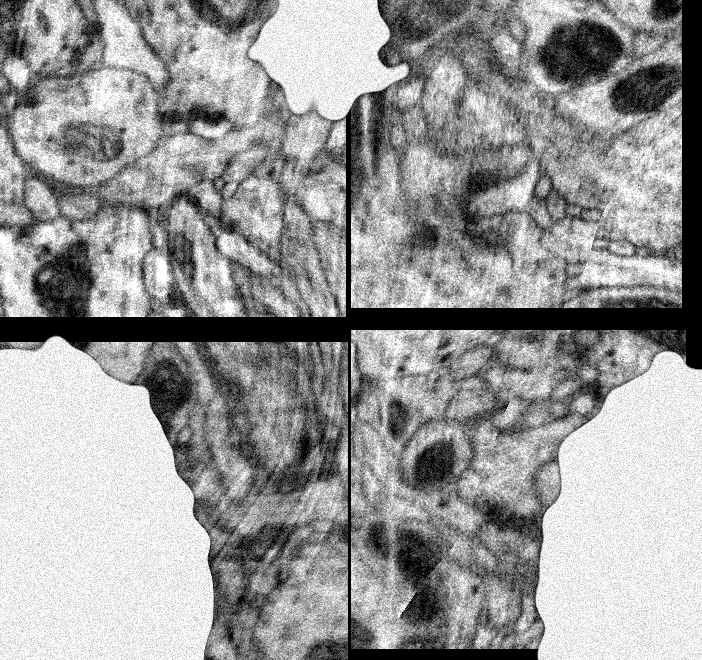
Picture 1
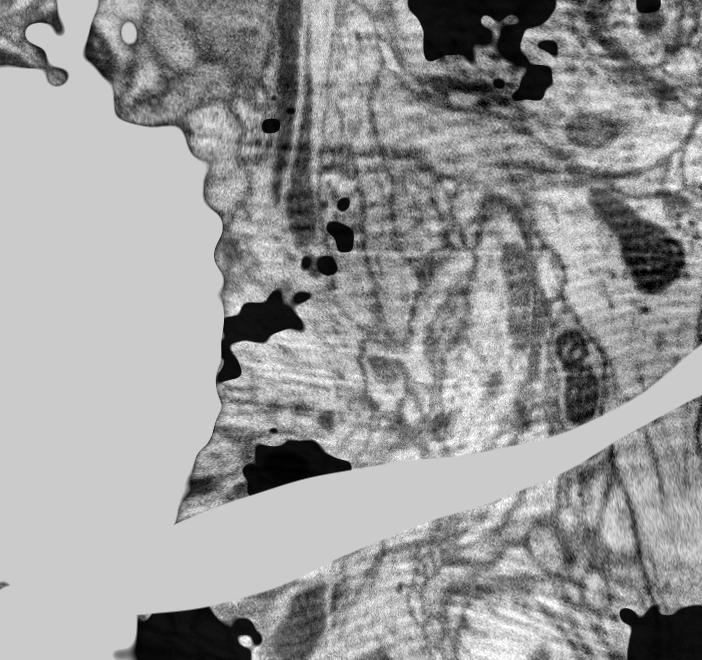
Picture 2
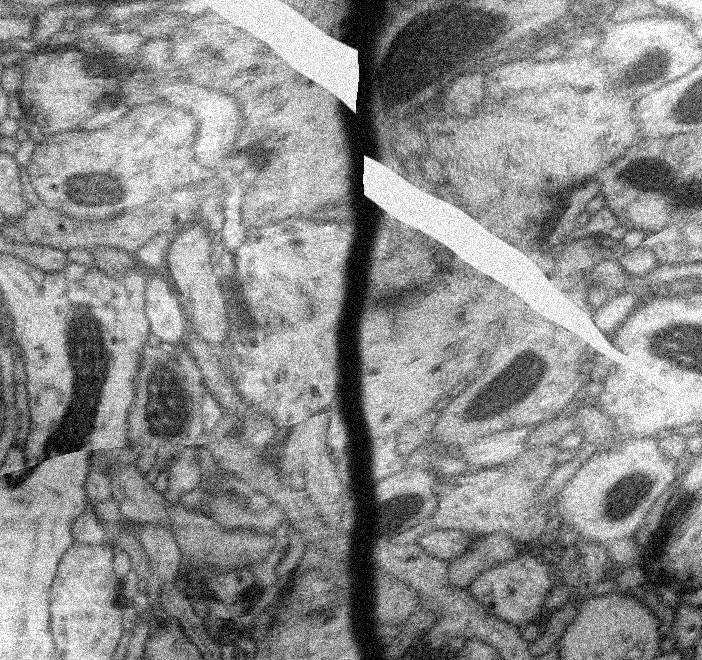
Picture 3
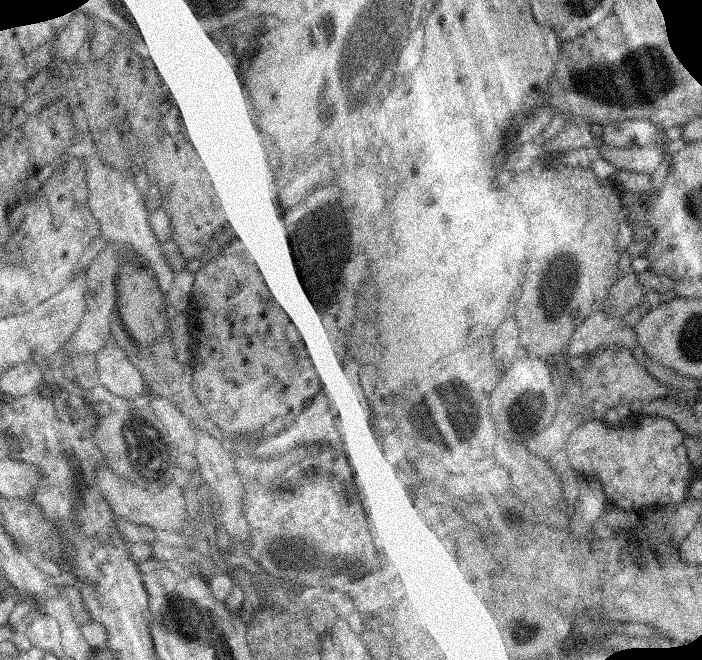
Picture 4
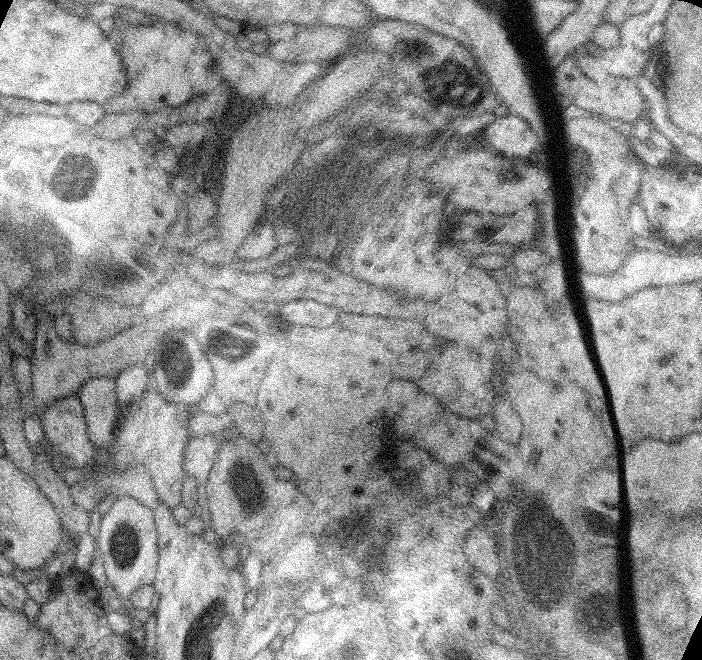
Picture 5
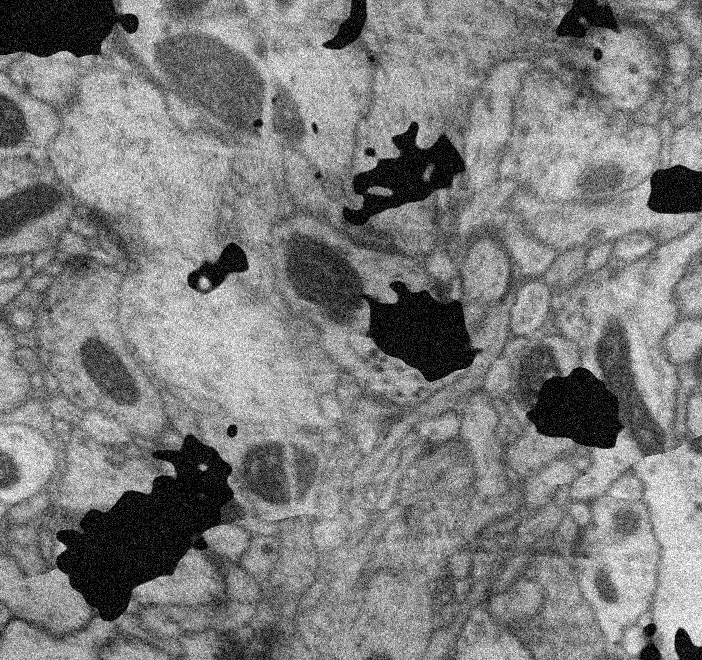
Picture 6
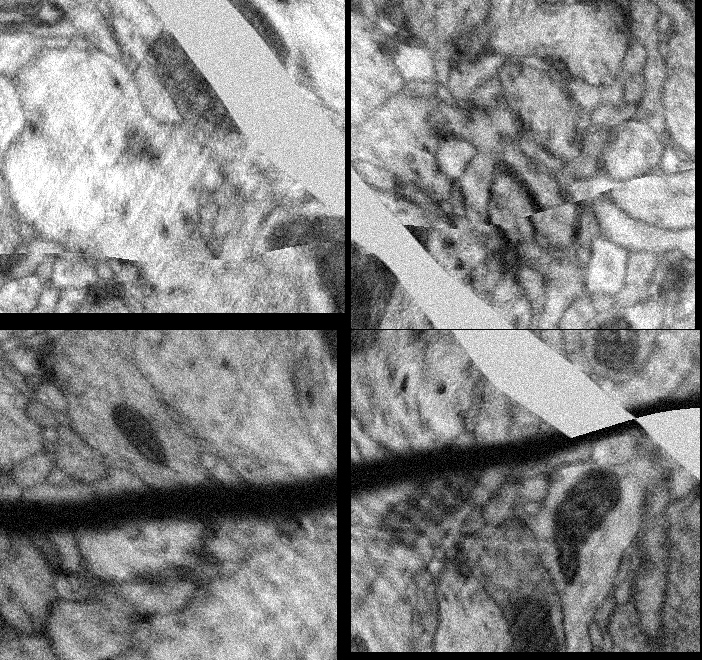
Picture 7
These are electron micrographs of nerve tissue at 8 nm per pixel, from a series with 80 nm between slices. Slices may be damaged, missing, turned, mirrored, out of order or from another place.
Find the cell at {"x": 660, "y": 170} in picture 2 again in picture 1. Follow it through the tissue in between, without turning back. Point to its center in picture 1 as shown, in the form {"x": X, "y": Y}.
{"x": 77, "y": 207}

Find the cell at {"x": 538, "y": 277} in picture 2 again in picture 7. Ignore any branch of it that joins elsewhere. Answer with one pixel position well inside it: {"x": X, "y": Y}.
{"x": 608, "y": 273}

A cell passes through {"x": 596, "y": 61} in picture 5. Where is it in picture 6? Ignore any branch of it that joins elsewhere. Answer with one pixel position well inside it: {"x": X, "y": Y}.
{"x": 696, "y": 144}

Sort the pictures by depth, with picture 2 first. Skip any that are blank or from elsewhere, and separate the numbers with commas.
2, 1, 5, 3, 6, 4, 7

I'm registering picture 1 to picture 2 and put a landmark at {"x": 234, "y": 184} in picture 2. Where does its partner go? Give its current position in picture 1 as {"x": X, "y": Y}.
{"x": 423, "y": 168}

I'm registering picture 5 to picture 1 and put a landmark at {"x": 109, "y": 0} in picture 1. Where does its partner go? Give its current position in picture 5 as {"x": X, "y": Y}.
{"x": 695, "y": 268}

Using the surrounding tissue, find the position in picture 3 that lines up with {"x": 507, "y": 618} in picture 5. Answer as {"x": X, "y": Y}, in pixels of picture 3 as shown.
{"x": 537, "y": 57}

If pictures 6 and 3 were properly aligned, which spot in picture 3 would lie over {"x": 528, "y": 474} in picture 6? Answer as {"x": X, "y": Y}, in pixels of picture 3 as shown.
{"x": 134, "y": 514}

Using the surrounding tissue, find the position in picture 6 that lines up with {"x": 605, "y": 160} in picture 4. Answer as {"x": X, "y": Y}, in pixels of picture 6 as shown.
{"x": 28, "y": 281}

